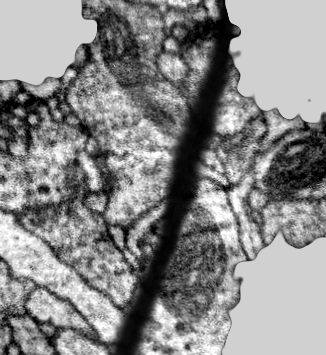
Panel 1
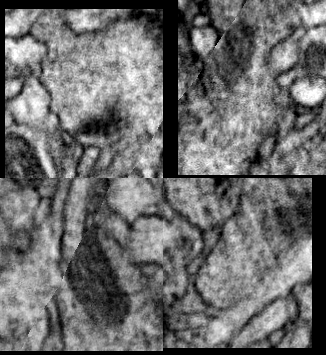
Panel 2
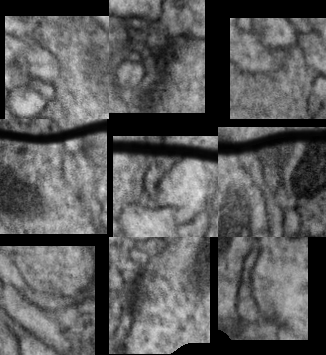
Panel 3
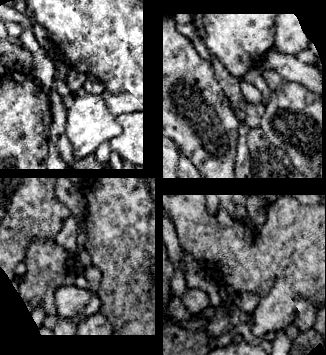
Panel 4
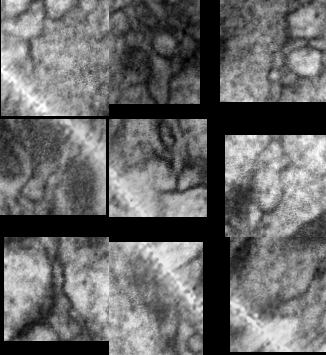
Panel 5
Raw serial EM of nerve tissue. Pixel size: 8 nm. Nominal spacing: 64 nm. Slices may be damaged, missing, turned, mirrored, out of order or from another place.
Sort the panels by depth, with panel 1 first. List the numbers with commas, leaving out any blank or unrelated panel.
1, 2, 3, 4, 5

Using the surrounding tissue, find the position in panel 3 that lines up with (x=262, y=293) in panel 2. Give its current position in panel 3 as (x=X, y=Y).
(x=27, y=281)

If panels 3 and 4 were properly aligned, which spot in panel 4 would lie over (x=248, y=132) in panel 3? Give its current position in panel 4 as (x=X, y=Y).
(x=277, y=231)

